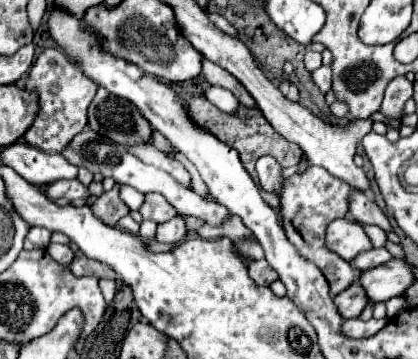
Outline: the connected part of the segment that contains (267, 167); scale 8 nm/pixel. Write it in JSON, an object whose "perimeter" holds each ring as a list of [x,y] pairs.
{"perimeter":[[[262,156],[256,162],[256,172],[258,172],[260,186],[266,192],[276,194],[280,200],[280,216],[282,216],[288,240],[300,250],[300,254],[304,258],[308,258],[310,262],[314,262],[322,270],[322,274],[326,276],[328,284],[330,284],[332,296],[346,290],[354,282],[356,272],[350,266],[350,262],[342,260],[338,254],[332,254],[332,250],[328,250],[328,244],[324,242],[324,234],[326,234],[326,228],[332,220],[344,218],[348,214],[352,188],[346,182],[330,176],[320,166],[308,166],[302,174],[294,174],[294,176],[284,178],[282,166],[272,156]]]}

